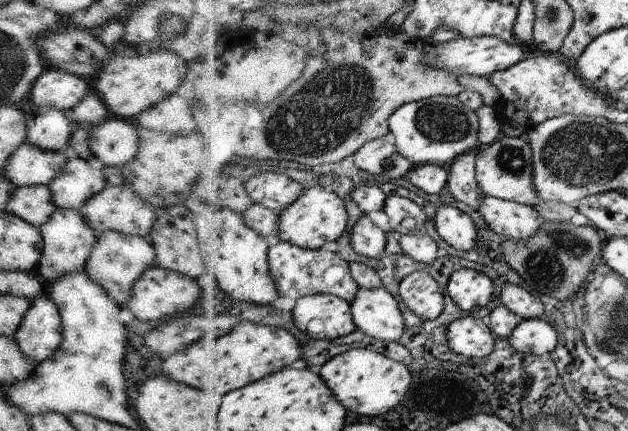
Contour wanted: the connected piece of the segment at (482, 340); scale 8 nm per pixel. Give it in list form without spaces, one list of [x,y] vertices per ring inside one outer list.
[[[472,315],[456,319],[448,331],[448,341],[454,353],[464,357],[486,357],[492,353],[497,338],[485,324],[485,320]]]

